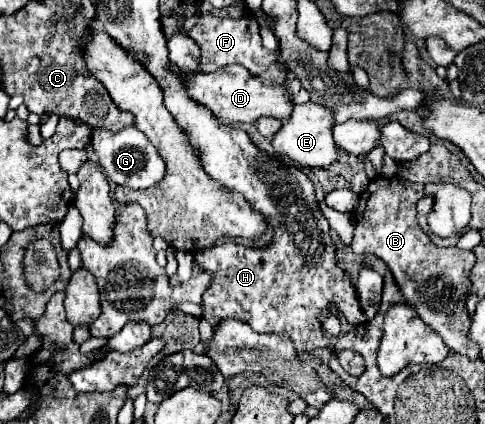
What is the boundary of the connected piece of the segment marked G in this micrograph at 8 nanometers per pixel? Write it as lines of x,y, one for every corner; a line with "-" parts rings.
96,128
92,136
92,146
98,154
98,162
104,168
106,176
118,186
126,186
132,190
146,190
164,176
164,170
166,170
164,160
158,156
156,148
148,144
148,138
136,128
124,128
116,134

